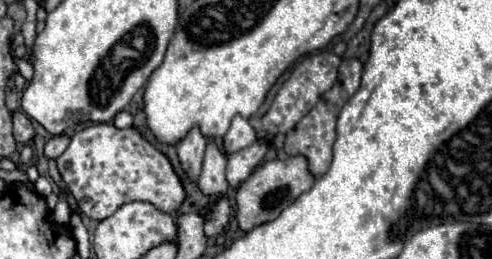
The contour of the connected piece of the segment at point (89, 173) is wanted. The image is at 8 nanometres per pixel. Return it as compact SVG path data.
M111 122L91 124L73 134L69 148L57 158L59 172L67 182L79 210L101 222L113 216L127 202L149 202L161 212L175 214L187 194L169 158L159 152L135 128L117 128Z

